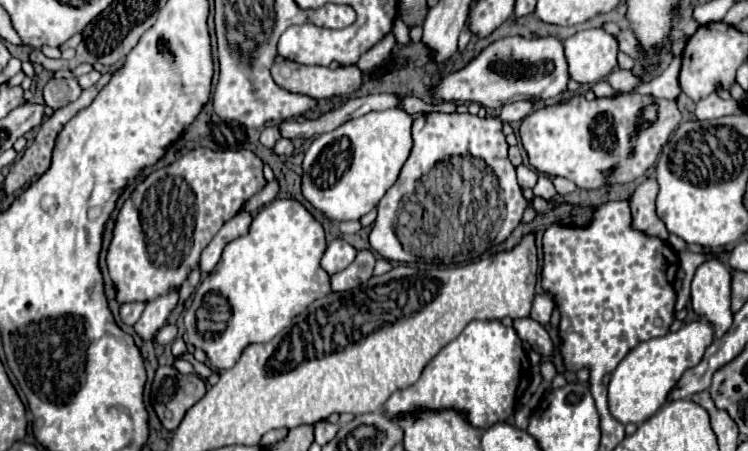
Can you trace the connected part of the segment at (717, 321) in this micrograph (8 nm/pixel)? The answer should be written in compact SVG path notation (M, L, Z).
M710 258L698 266L692 280L690 300L694 312L706 316L706 320L714 326L714 334L718 338L724 336L732 324L730 268L718 258Z

